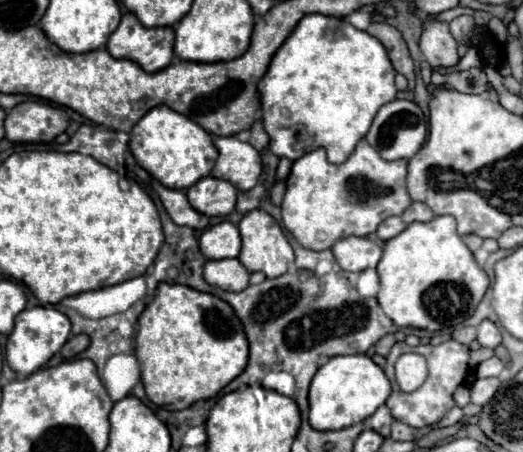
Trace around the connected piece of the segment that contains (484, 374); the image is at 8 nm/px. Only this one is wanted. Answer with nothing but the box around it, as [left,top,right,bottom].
[476,356,504,378]

